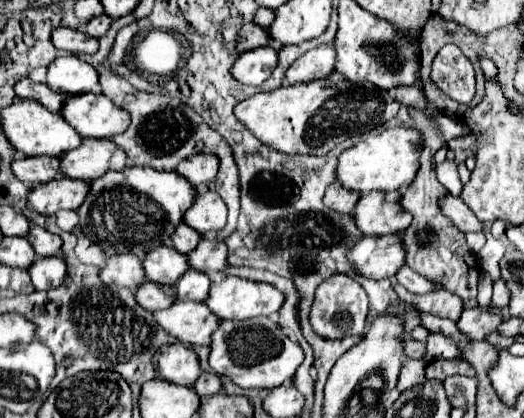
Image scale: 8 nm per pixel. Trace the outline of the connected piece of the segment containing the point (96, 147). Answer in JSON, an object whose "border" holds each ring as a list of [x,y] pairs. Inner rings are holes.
{"border":[[[82,140],[82,146],[60,156],[62,174],[74,180],[96,180],[108,170],[126,168],[126,152],[112,140]]]}

